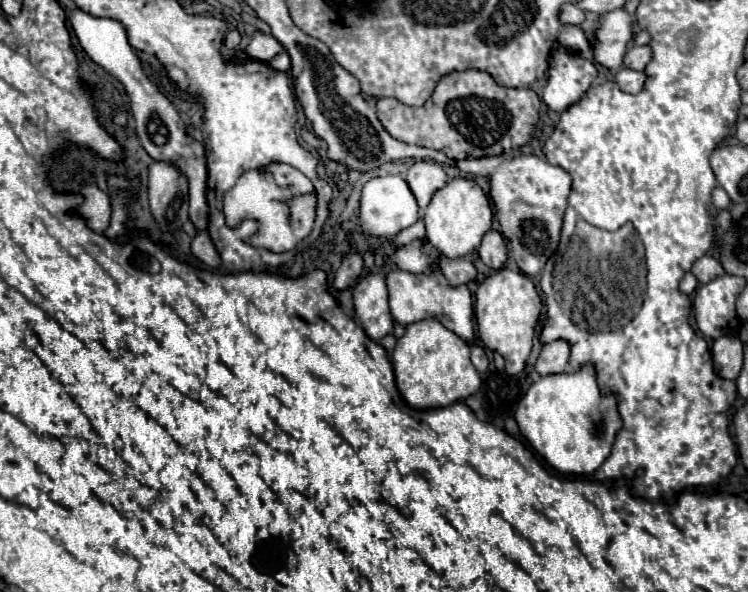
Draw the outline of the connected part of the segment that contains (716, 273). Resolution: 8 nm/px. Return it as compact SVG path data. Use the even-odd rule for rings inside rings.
M704 255L702 259L698 259L692 267L692 273L698 277L698 281L704 285L706 281L712 281L714 277L720 277L724 273L720 261L716 261L714 257L710 255Z

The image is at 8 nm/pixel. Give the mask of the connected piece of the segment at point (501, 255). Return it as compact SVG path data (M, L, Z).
M488 231L482 239L478 255L486 267L502 269L508 259L508 249L506 249L504 237L498 231Z

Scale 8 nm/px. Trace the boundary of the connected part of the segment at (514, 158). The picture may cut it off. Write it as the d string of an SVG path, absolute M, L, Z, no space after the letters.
M508 153L500 157L464 159L458 163L464 173L484 175L490 181L490 199L500 221L500 233L510 241L514 259L526 275L536 275L556 251L560 241L562 219L566 211L566 199L570 195L572 177L558 165L550 165L546 159L524 153Z

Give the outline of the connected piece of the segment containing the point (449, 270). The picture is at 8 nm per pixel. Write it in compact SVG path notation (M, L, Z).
M440 257L440 271L452 287L470 283L476 279L476 267L470 259L448 259Z

